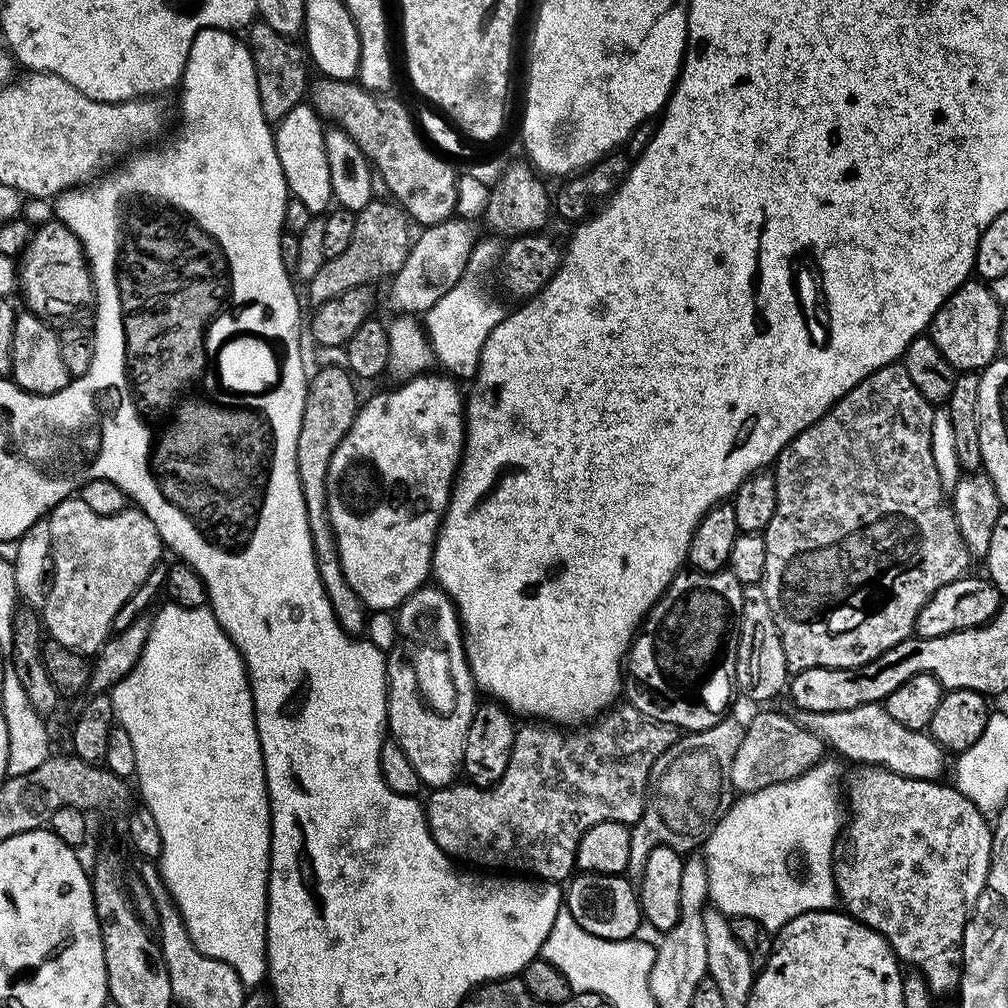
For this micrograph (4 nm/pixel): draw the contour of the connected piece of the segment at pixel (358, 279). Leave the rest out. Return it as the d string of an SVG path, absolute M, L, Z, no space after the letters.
M373 198L365 208L356 212L356 229L350 246L346 246L343 254L328 257L318 269L318 274L314 274L314 278L306 282L308 296L313 300L313 305L330 302L330 298L338 298L346 294L346 290L354 290L354 286L372 286L377 283L375 280L391 278L406 262L410 247L409 217L399 204L388 198L383 199Z

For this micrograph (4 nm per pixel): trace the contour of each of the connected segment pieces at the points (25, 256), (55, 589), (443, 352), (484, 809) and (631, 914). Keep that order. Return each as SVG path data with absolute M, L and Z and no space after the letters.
M55 218L46 221L35 229L33 238L23 250L18 260L18 292L24 295L23 307L35 316L72 316L79 308L93 303L92 272L88 269L88 260L81 254L80 240Z
M79 498L58 502L46 519L52 539L52 570L42 623L47 635L62 646L95 654L113 633L114 614L146 582L146 574L161 563L160 535L154 522L135 507L118 514L94 514Z
M490 240L477 241L473 245L463 278L452 286L422 318L425 332L431 342L433 357L446 366L445 371L449 375L460 380L462 378L470 380L475 377L486 338L506 315L506 308L503 308L498 301L490 299L479 287L480 279L491 266L493 269L499 256L500 249L498 250L496 243Z
M624 702L619 706L603 713L591 726L581 727L579 730L565 730L551 722L528 722L525 726L517 727L514 746L510 754L510 766L506 766L506 774L494 786L476 788L467 782L457 782L451 788L433 788L427 794L428 800L423 801L424 817L428 820L428 829L434 842L453 861L465 860L465 865L475 866L480 870L503 870L508 874L527 874L538 880L564 882L573 875L576 868L576 851L578 842L590 826L598 826L598 822L622 822L629 826L640 823L643 816L645 796L648 793L651 768L661 754L678 739L677 729L669 724L660 724L657 720L646 718L631 704Z
M593 872L573 875L566 884L566 907L570 914L590 934L607 940L630 940L642 925L640 898L633 881L627 875L603 876Z

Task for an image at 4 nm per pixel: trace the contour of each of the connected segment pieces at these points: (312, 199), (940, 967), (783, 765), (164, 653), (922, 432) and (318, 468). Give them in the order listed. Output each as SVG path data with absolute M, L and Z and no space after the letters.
M308 102L294 106L294 110L290 110L290 114L286 114L286 118L282 118L274 128L276 153L278 162L282 162L282 174L288 183L288 191L313 214L327 213L334 200L330 186L330 166L326 166L324 129L319 114Z
M876 764L853 769L848 796L846 792L846 808L852 811L852 821L847 821L842 847L834 860L836 890L843 911L882 934L896 959L919 972L933 997L955 993L960 987L961 944L967 920L985 895L988 883L992 853L989 817L951 783L910 778Z
M760 712L752 721L747 721L742 742L735 751L731 763L730 782L737 793L757 792L766 786L792 780L821 763L820 756L826 752L823 740L801 726L799 719L783 716L780 712Z
M171 602L165 603L165 608L160 613L155 613L152 621L152 629L146 638L146 646L142 650L142 658L138 658L138 662L130 670L130 674L126 674L126 678L122 678L111 689L112 697L112 715L115 723L126 730L126 734L130 734L130 742L134 742L134 758L136 759L136 776L140 780L140 792L138 788L138 796L142 799L143 807L150 810L150 814L154 814L154 822L158 822L158 831L162 833L162 854L160 855L158 865L165 886L168 887L169 894L172 896L173 902L176 904L177 910L181 912L184 919L186 930L189 931L189 938L193 940L194 946L204 955L212 959L221 960L233 967L238 974L238 978L245 986L260 986L265 983L268 974L268 939L266 938L266 922L268 921L268 863L270 862L270 846L272 845L272 811L268 805L268 783L266 782L266 774L264 773L264 755L260 749L258 742L258 730L256 729L256 715L254 714L254 706L252 705L252 688L248 684L248 672L244 669L244 660L240 656L240 651L230 642L228 635L222 630L222 626L216 621L215 614L212 613L211 607L202 608L183 608Z
M903 363L887 364L874 370L874 374L862 378L858 386L854 386L841 400L834 402L834 406L828 408L826 414L818 418L818 422L799 432L776 457L774 475L778 506L774 506L774 518L770 518L770 526L762 533L766 542L766 574L762 587L766 590L770 614L774 614L774 622L782 638L786 662L793 673L811 668L857 668L866 662L874 662L874 658L886 654L886 650L898 646L915 633L916 619L922 606L930 602L930 598L939 588L960 579L969 571L968 547L958 530L958 522L952 513L949 497L934 466L933 411L933 405L929 404L926 398L922 398L922 394L918 394L918 386L910 382L910 374L906 374Z
M328 364L317 372L313 371L308 381L306 406L302 410L302 430L298 430L298 478L302 482L302 498L306 502L306 518L310 526L312 546L322 578L322 586L330 598L330 606L336 615L336 621L343 626L345 632L360 634L366 628L366 609L358 594L350 590L350 582L346 582L346 574L342 574L342 562L338 558L338 546L328 517L326 494L330 458L334 458L334 450L338 450L338 442L346 438L358 411L357 381L347 367L337 364Z

